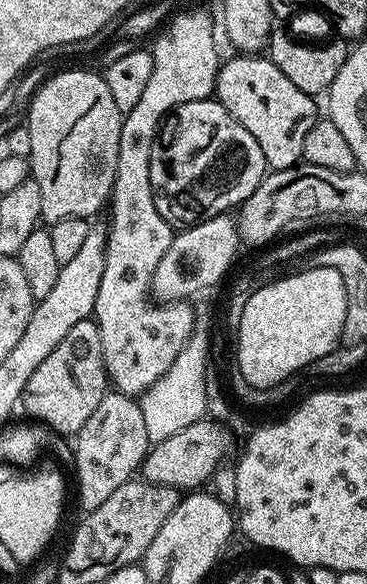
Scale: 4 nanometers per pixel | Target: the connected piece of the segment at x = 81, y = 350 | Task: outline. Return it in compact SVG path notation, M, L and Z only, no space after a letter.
M88 320L76 324L69 336L65 336L65 340L61 340L61 344L57 344L51 355L37 367L37 372L29 376L21 406L27 409L28 419L42 424L59 436L74 436L85 420L93 416L97 404L101 404L108 390L109 379L103 363L99 326L94 320Z

